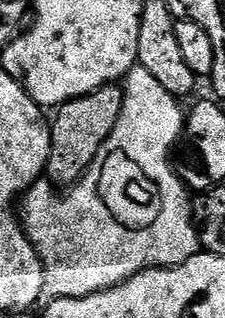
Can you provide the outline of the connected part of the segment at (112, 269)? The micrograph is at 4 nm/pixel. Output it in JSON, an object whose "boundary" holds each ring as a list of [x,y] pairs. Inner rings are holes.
{"boundary":[[[151,76],[142,77],[143,79],[132,78],[131,91],[123,96],[123,108],[121,109],[121,117],[117,121],[117,125],[113,129],[113,133],[108,137],[107,143],[97,153],[97,157],[93,161],[93,165],[83,174],[83,178],[66,192],[64,199],[59,199],[60,192],[56,190],[50,182],[40,181],[34,183],[27,194],[21,199],[21,224],[31,243],[31,247],[39,254],[40,261],[43,263],[44,269],[44,285],[46,294],[56,299],[84,299],[86,295],[92,295],[98,291],[108,291],[111,287],[116,287],[125,282],[129,277],[133,277],[142,271],[148,271],[154,267],[176,267],[185,261],[189,261],[189,257],[200,254],[199,234],[195,231],[195,216],[193,214],[193,199],[189,194],[187,196],[187,187],[179,180],[177,172],[171,168],[171,150],[175,147],[179,135],[185,131],[185,111],[179,108],[178,100],[173,99],[165,89],[161,89],[161,84]]]}

